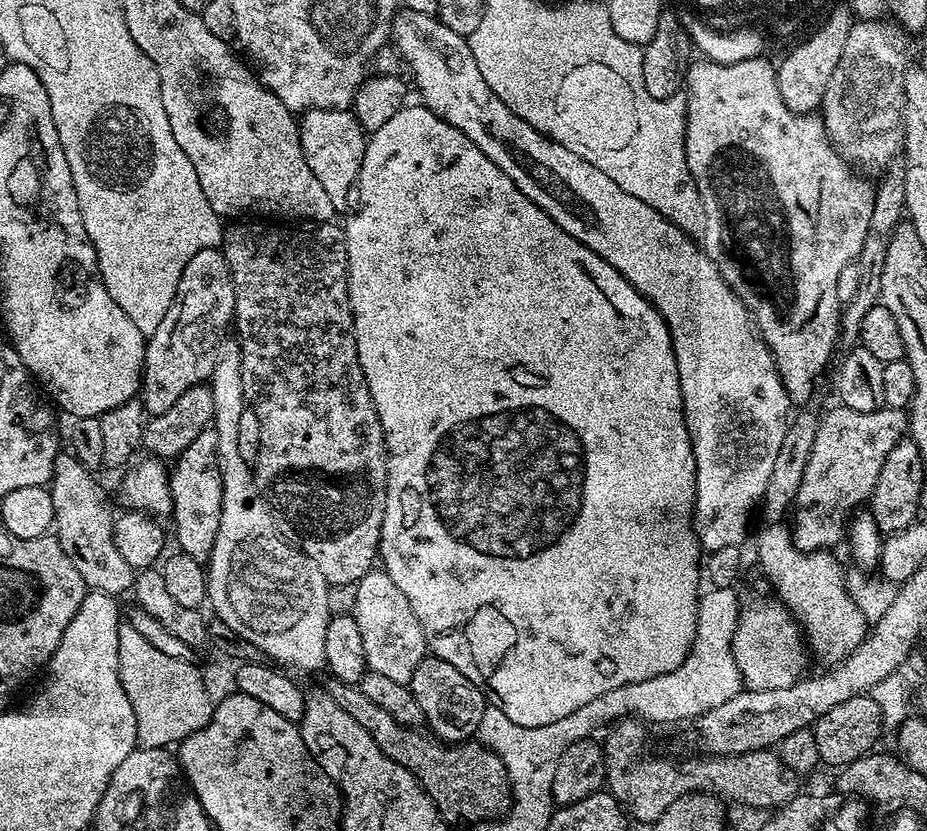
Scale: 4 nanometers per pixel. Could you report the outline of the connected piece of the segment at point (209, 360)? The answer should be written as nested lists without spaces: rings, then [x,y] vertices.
[[[220,248],[198,250],[198,254],[186,262],[182,278],[178,278],[176,299],[172,308],[166,310],[162,326],[146,340],[142,399],[149,417],[165,414],[186,390],[203,385],[211,377],[215,352],[233,323],[235,311],[232,276],[228,273],[223,251]]]

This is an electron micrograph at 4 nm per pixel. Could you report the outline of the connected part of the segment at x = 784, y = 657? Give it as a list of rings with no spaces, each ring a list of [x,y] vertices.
[[[754,599],[739,609],[732,635],[732,654],[741,681],[749,691],[786,689],[801,679],[804,642],[795,621],[779,601]]]

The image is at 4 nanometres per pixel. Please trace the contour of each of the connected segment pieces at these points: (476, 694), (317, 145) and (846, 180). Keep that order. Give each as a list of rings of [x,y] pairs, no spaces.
[[[431,654],[425,655],[423,662],[418,666],[418,670],[414,670],[412,681],[406,686],[412,692],[414,702],[418,702],[418,710],[423,723],[428,723],[429,729],[427,728],[427,731],[435,739],[445,744],[462,744],[475,737],[478,722],[482,722],[486,700],[480,689],[474,687],[462,674],[458,674],[458,670],[454,670],[454,666],[450,666],[450,662],[439,660],[437,656]]]
[[[309,109],[299,117],[298,129],[306,166],[310,166],[322,190],[326,190],[326,198],[330,198],[333,209],[340,210],[348,200],[348,191],[351,193],[356,181],[360,179],[366,143],[364,129],[351,111],[331,109]]]
[[[696,58],[689,63],[686,77],[686,126],[684,127],[684,153],[686,166],[692,175],[694,186],[702,198],[702,210],[706,210],[706,234],[702,238],[702,251],[718,274],[726,282],[726,286],[743,302],[754,321],[755,331],[776,367],[780,385],[789,401],[796,406],[804,406],[813,399],[815,380],[828,368],[832,358],[832,350],[836,350],[840,339],[841,301],[836,301],[836,283],[862,248],[870,216],[874,209],[876,189],[870,183],[863,184],[860,180],[848,177],[849,169],[843,160],[832,151],[828,135],[824,129],[824,121],[816,114],[797,114],[782,102],[782,94],[778,90],[776,68],[768,65],[767,59],[740,61],[734,64],[719,64],[705,58]]]

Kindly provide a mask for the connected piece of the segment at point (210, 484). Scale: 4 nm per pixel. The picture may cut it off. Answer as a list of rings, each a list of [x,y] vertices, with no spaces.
[[[213,430],[200,433],[198,438],[175,458],[168,478],[170,520],[176,524],[193,524],[196,527],[193,532],[187,532],[184,528],[177,530],[176,540],[180,543],[178,548],[195,562],[207,561],[208,552],[212,549],[212,539],[216,536],[218,522],[222,518],[222,482],[220,468],[216,464],[216,453],[216,433]]]

